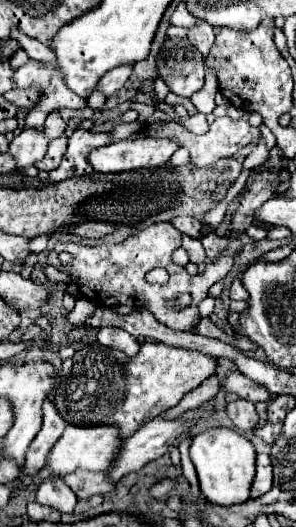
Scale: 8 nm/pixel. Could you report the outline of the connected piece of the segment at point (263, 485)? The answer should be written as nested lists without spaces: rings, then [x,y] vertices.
[[[257,455],[257,475],[251,487],[251,497],[261,497],[265,495],[273,485],[273,475],[271,475],[271,459],[269,455]]]

